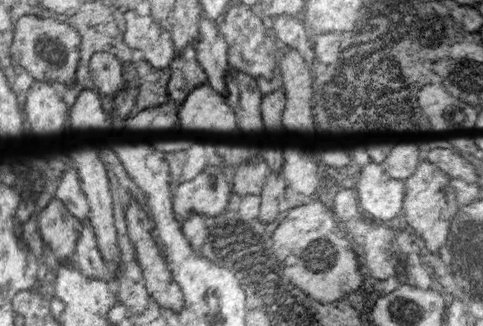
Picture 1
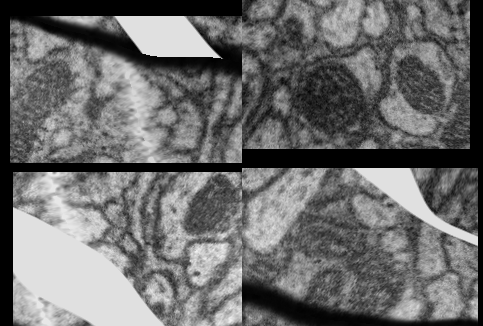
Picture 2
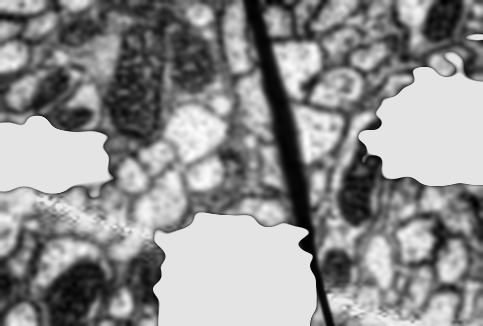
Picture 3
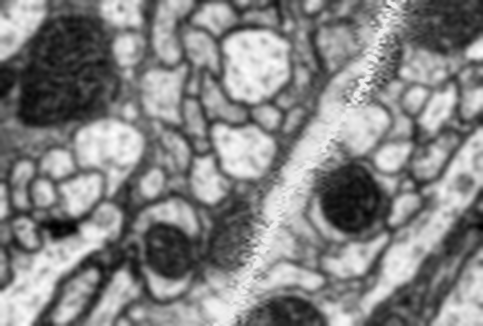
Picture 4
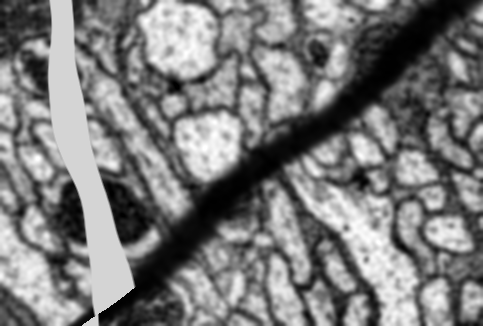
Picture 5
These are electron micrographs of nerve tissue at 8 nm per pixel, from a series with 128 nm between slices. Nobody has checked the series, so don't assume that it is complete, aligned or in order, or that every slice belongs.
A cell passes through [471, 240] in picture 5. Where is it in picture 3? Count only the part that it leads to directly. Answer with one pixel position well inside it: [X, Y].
[72, 275]

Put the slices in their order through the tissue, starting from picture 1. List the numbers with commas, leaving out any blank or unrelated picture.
1, 3, 2, 4, 5

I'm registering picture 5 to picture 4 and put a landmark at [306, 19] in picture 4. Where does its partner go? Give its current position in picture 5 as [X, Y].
[122, 0]

